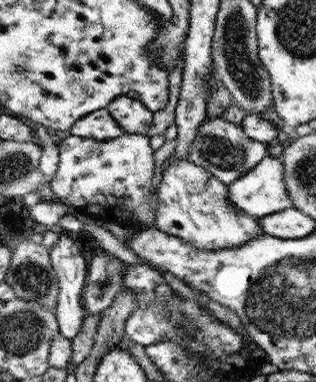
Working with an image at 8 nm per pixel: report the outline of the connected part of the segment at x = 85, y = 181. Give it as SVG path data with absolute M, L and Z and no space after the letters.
M123 133L114 139L106 141L95 140L94 138L81 138L70 135L60 141L59 169L51 179L51 192L68 206L75 207L83 214L101 222L115 222L135 227L154 227L156 224L156 206L158 206L158 194L153 194L151 180L155 176L153 169L153 153L149 145L149 136L142 134Z

